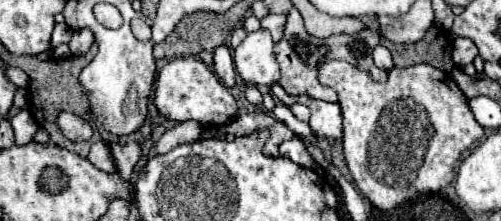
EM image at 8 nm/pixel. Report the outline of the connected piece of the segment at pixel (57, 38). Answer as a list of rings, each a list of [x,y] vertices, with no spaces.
[[[57,23],[57,25],[55,25],[55,33],[53,33],[53,37],[51,37],[53,47],[55,47],[55,45],[61,45],[61,43],[67,43],[67,41],[71,39],[71,35],[73,35],[73,29],[71,29],[71,27],[67,27],[65,23]]]

